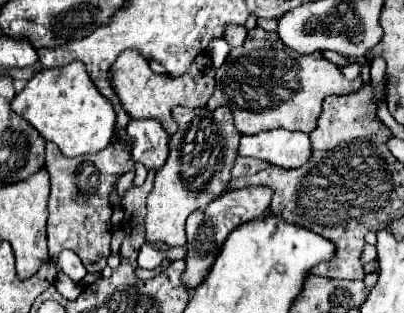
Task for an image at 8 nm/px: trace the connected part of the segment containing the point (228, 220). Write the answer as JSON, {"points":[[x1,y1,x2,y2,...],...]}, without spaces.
{"points":[[245,187,237,191,223,193,219,199,209,203,205,209,197,209,187,217,187,255,185,255,185,271,183,271,183,285,187,285,187,291,195,289,203,283,203,277,207,277,211,265,215,263,215,257,219,255,225,239,233,229,237,229,243,223,249,223,253,219,259,219,265,215,271,203,271,189,267,187]]}

